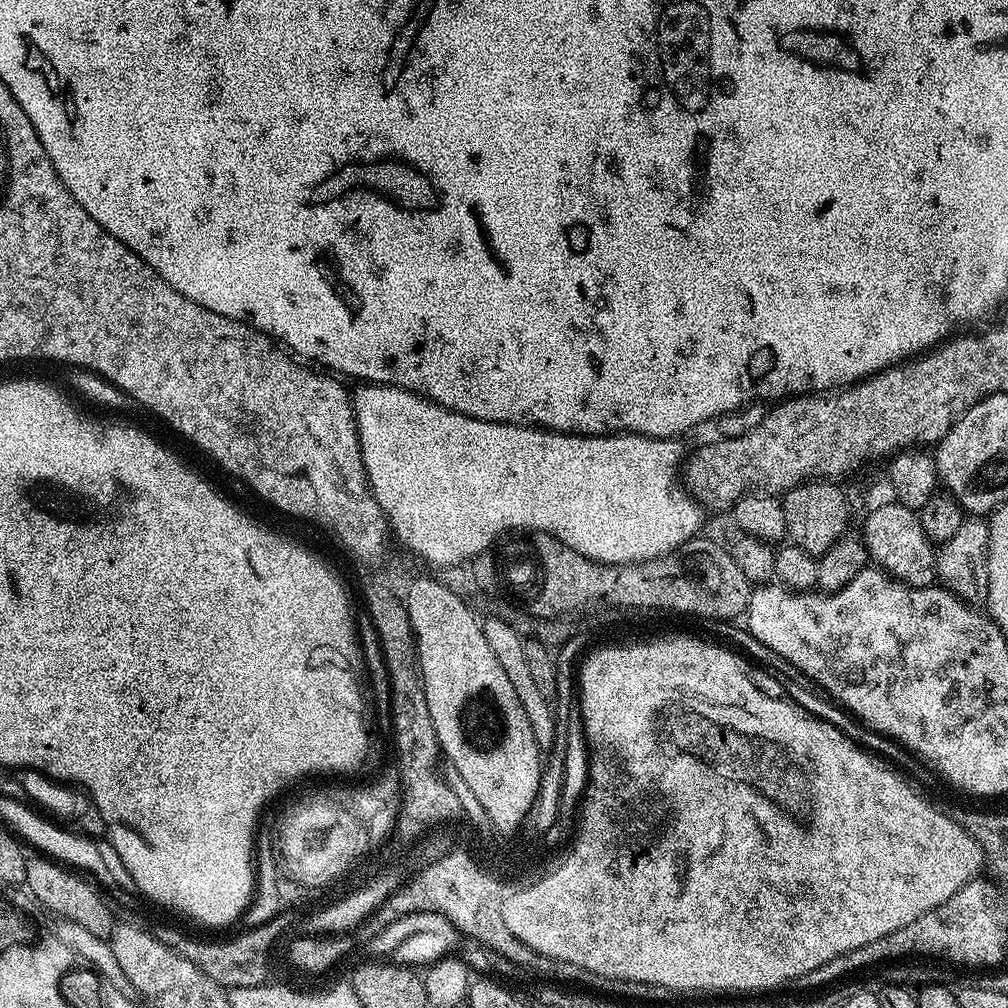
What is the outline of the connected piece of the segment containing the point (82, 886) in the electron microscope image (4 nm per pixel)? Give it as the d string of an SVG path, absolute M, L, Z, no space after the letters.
M32 854L28 856L26 862L24 884L30 896L30 891L32 891L33 898L46 911L53 912L53 917L78 922L78 926L86 926L86 930L90 930L90 934L98 934L105 938L111 937L114 927L112 912L108 909L107 902L100 897L99 890L101 891L101 889L95 883L87 884L83 878L85 878L83 875L69 870L64 864L57 863L46 855Z

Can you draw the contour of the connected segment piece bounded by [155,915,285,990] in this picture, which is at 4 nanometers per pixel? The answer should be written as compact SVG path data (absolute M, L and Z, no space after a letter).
M283 915L273 917L272 920L266 921L264 924L258 924L255 927L249 927L244 930L241 936L236 936L233 940L191 940L184 932L179 932L176 928L164 924L161 928L155 929L156 937L163 944L174 949L175 952L179 948L179 952L190 962L222 962L222 978L224 981L220 983L221 988L231 990L233 988L249 988L250 986L258 986L265 983L269 979L268 976L268 959L272 956L272 947L276 944L276 939L284 932Z

